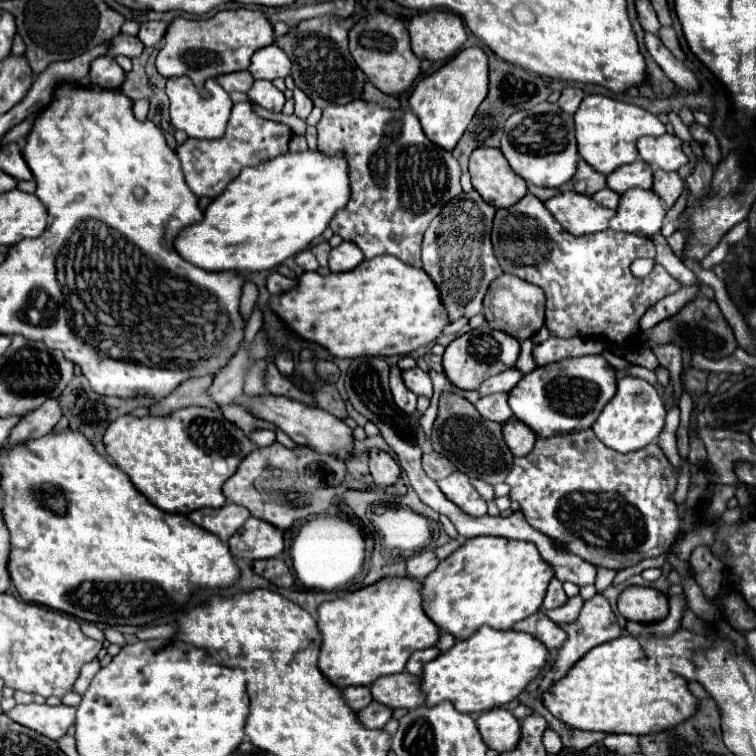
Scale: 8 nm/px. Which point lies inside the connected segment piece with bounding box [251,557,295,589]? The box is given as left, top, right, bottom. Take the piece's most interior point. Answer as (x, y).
(275, 570)

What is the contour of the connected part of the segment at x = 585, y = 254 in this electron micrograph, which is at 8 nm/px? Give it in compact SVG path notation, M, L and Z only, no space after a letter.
M531 193L509 209L497 209L491 239L505 273L517 275L547 293L545 325L553 337L589 337L611 341L611 345L637 345L643 313L655 301L681 289L681 283L659 263L645 279L633 277L629 267L637 257L655 259L655 245L649 237L611 229L575 237L561 231L557 219Z

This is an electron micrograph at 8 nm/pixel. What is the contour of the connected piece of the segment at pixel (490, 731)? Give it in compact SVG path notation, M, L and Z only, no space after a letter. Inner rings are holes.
M491 709L477 719L477 729L489 749L509 751L519 743L521 725L507 709Z

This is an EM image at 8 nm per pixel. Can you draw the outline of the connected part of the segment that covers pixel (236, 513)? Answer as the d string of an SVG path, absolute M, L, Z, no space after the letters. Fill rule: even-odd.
M225 503L219 509L197 509L189 513L189 519L203 527L209 533L219 535L223 541L227 541L249 517L249 511L235 503Z

